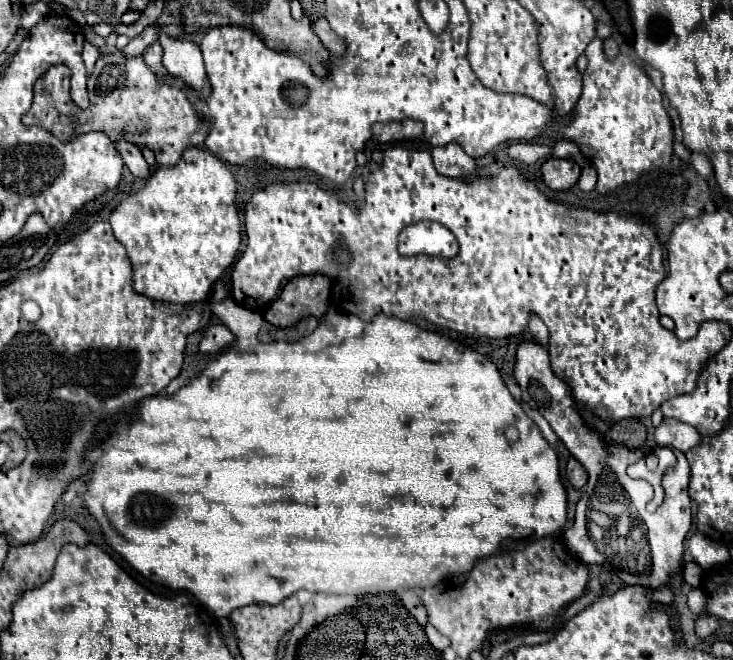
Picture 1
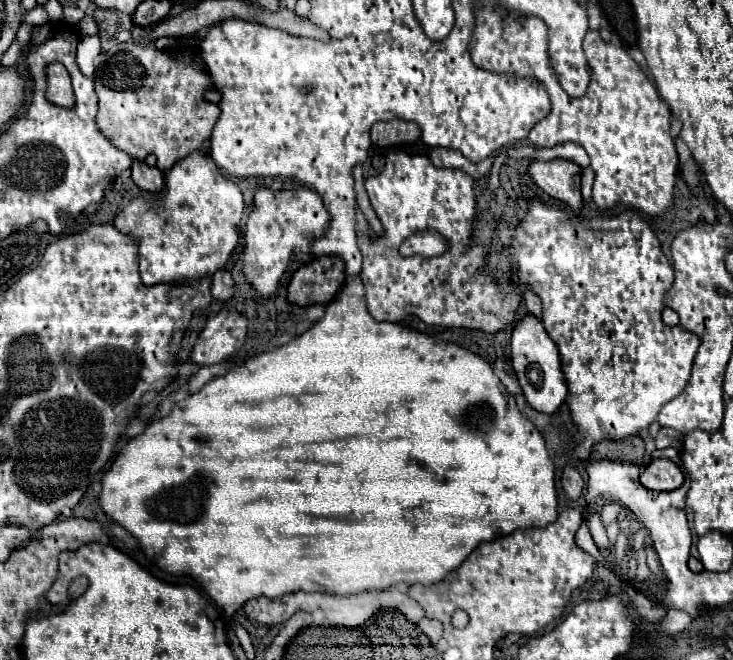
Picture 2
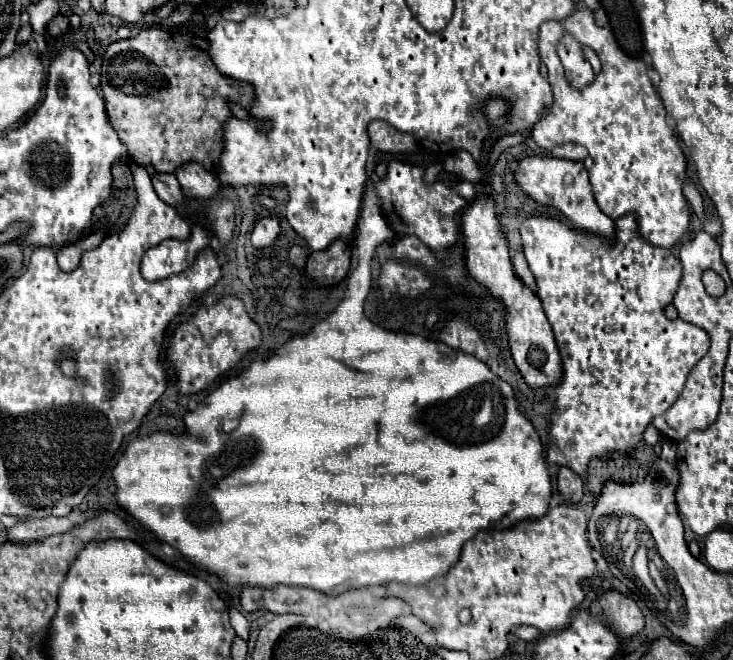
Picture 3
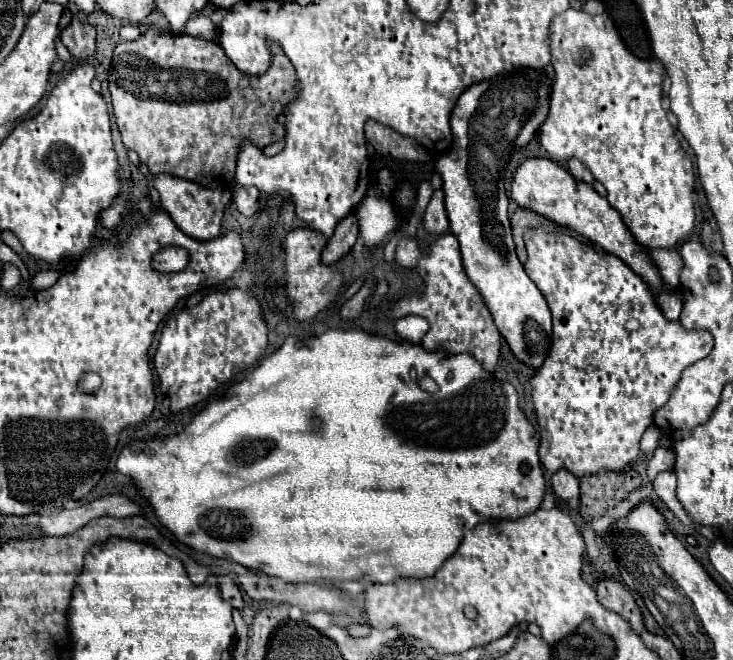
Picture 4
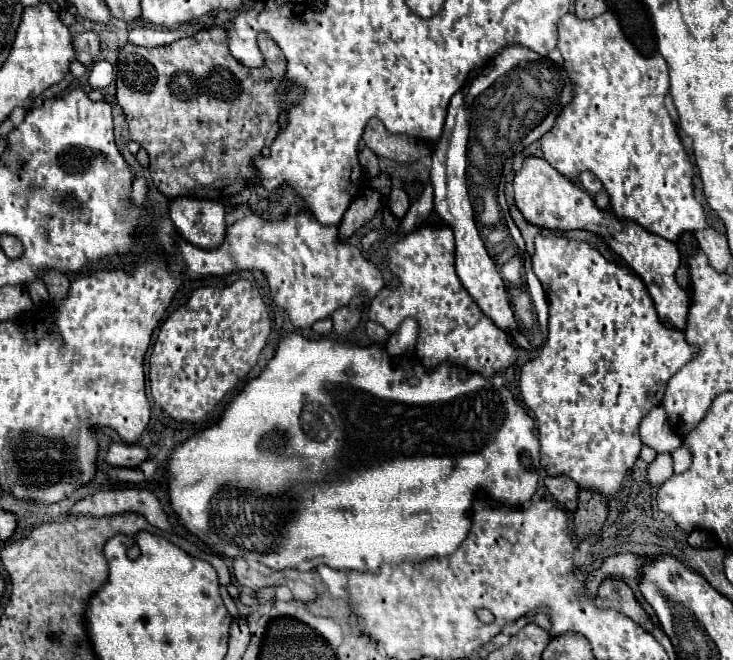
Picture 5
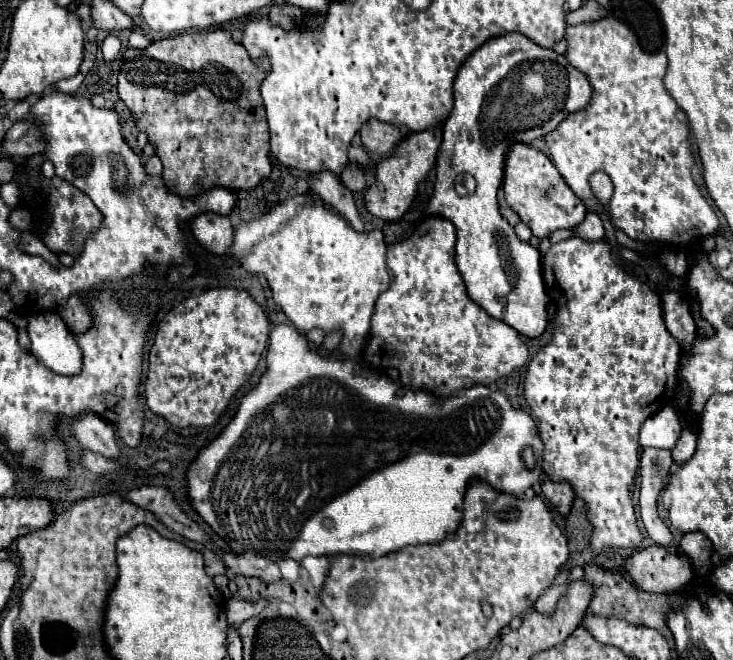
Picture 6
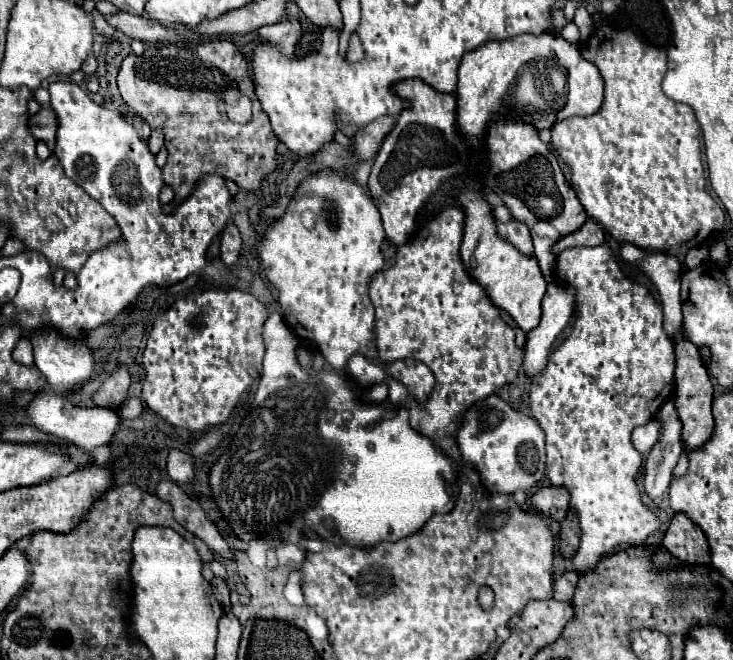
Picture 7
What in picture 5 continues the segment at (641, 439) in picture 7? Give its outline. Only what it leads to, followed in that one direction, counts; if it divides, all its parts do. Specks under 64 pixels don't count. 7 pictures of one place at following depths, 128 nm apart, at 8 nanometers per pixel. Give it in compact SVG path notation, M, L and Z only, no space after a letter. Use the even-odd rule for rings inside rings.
M660 406L652 408L652 412L642 420L640 436L642 442L654 448L656 452L674 452L682 444L682 438L676 436L676 432L670 428L664 416L664 408Z

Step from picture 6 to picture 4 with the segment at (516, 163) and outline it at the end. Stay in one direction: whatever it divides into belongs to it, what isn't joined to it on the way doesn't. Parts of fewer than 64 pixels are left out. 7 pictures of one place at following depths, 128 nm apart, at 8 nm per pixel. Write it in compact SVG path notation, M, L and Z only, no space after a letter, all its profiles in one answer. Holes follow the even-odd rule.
M528 158L518 166L518 170L514 174L512 200L518 206L528 208L528 210L556 222L558 226L570 228L570 230L586 236L590 242L594 242L602 250L622 258L636 274L640 274L650 284L650 288L656 294L656 300L658 300L658 306L660 306L662 314L668 320L678 320L678 316L682 312L678 292L666 292L662 288L660 274L656 272L656 266L652 264L652 260L648 256L648 250L640 248L640 244L636 244L636 240L632 240L632 236L628 236L628 228L624 228L624 222L620 220L620 214L590 184L574 180L574 176L562 164L556 164L554 160Z

